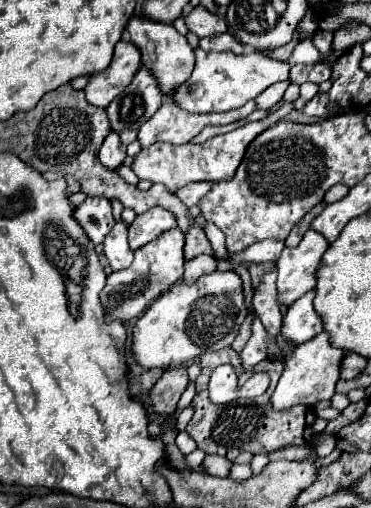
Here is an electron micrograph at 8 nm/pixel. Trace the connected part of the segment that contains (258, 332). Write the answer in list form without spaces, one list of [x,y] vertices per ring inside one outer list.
[[[254,315],[252,321],[252,337],[248,339],[246,347],[240,351],[240,365],[242,365],[242,373],[250,371],[254,365],[258,365],[262,359],[266,359],[266,337],[268,333],[264,331],[264,325],[260,321],[258,315]]]

